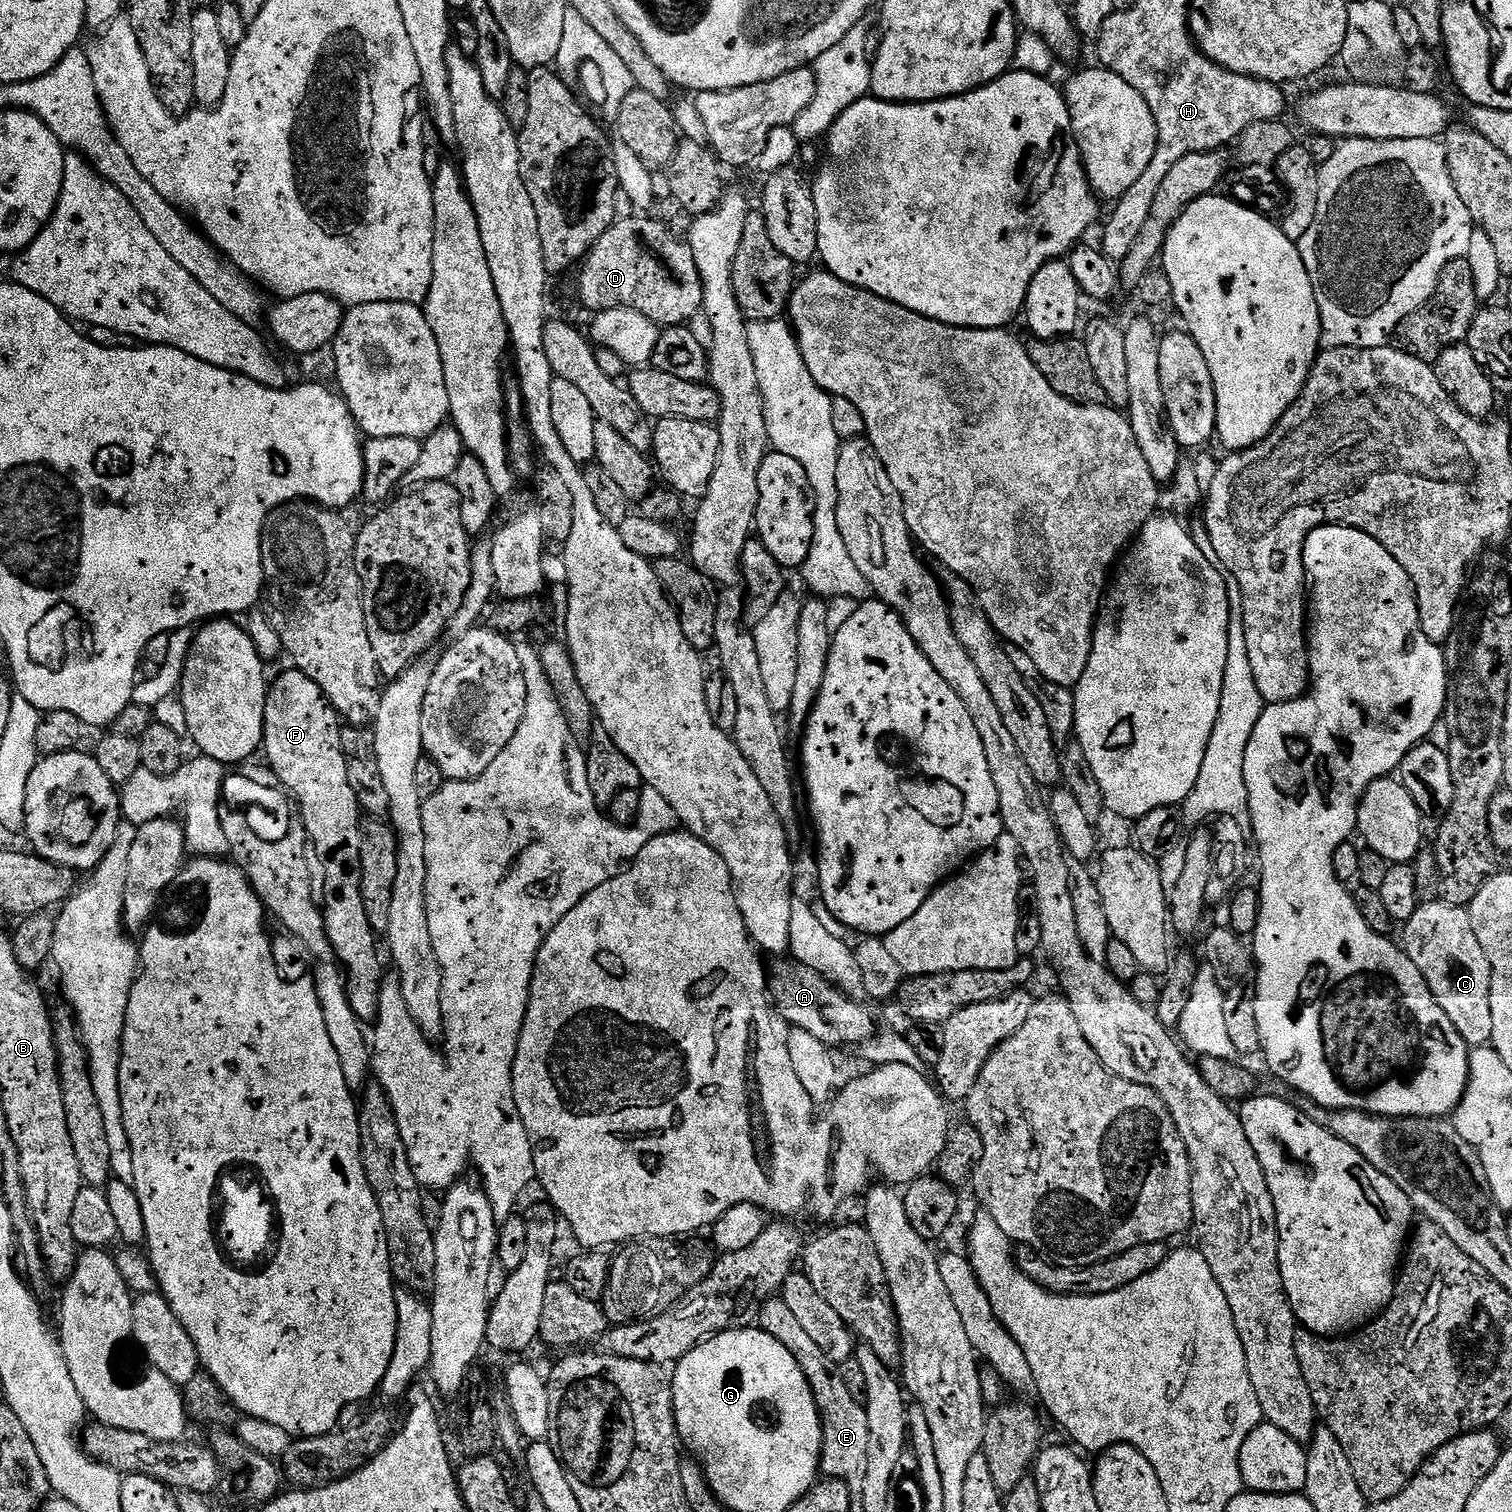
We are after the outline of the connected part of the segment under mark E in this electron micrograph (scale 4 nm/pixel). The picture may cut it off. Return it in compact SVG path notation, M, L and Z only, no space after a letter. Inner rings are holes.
M773 1298L764 1303L758 1324L763 1332L778 1338L778 1342L782 1342L782 1346L794 1354L794 1362L798 1362L812 1388L822 1426L820 1472L825 1477L843 1480L849 1486L859 1485L866 1478L866 1454L870 1454L870 1422L863 1403L851 1396L850 1390L846 1390L846 1382L842 1382L837 1365L826 1358L821 1348L808 1337L806 1330L802 1330L783 1298Z

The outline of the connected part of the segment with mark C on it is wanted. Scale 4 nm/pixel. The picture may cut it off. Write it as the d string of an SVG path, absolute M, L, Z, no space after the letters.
M1439 898L1421 903L1403 925L1404 952L1418 966L1433 998L1446 1010L1446 1018L1454 1022L1454 1030L1462 1034L1469 1046L1484 1046L1492 1039L1494 1017L1490 1014L1490 962L1482 942L1474 934L1467 908L1450 906Z

